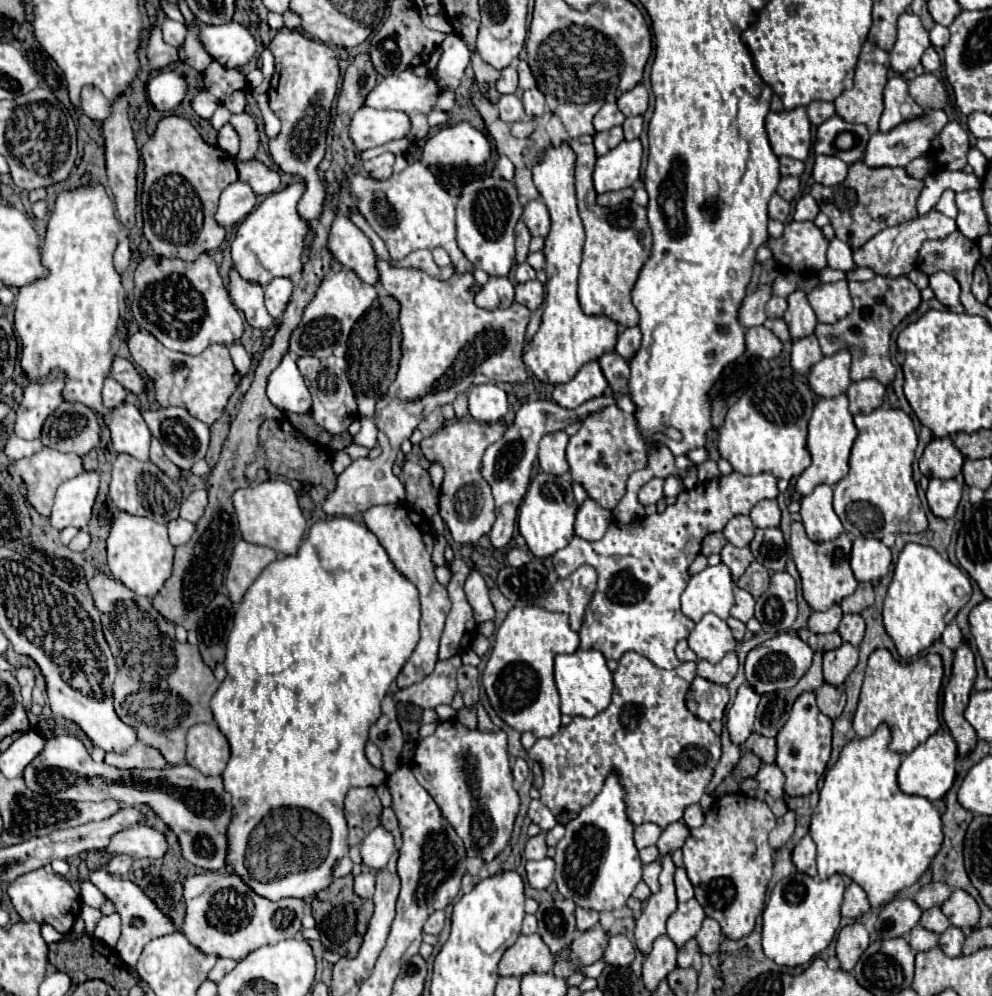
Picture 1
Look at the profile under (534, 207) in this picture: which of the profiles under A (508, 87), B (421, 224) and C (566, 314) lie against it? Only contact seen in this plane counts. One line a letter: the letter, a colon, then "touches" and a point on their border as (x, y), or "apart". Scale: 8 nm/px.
A: apart
B: apart
C: touches (549, 216)

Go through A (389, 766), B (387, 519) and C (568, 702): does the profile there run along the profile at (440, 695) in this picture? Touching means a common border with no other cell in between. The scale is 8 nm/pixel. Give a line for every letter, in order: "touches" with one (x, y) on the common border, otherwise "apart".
A: touches (393, 698)
B: touches (420, 680)
C: apart

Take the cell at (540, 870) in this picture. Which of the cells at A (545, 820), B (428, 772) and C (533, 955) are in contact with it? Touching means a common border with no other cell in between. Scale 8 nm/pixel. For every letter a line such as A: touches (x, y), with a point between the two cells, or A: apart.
A: apart
B: apart
C: apart

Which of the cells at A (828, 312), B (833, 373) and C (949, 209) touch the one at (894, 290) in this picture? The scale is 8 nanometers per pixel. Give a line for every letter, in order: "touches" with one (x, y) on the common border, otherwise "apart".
A: touches (848, 314)
B: touches (851, 359)
C: apart

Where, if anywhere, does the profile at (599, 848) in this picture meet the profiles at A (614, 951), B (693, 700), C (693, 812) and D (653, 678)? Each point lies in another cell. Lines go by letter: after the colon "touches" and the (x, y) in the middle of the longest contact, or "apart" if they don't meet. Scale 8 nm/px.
A: apart
B: apart
C: apart
D: touches (625, 794)

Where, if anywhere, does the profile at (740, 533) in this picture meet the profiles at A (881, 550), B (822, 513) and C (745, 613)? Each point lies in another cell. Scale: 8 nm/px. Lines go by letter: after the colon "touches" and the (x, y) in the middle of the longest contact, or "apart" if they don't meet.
A: apart
B: apart
C: apart

